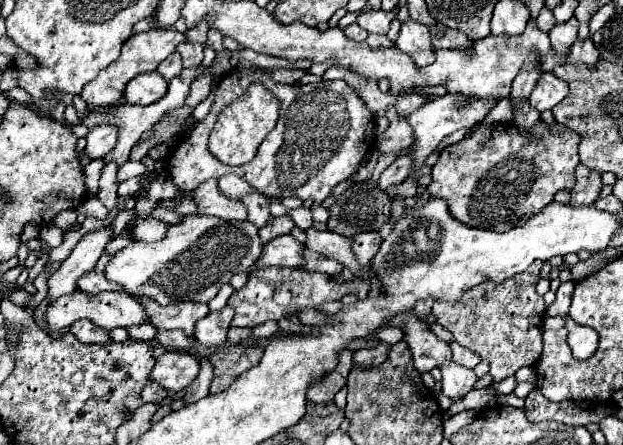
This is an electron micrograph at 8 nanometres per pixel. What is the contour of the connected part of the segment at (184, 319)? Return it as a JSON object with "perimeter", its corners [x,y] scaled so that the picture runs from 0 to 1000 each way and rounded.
{"perimeter":[[[218,667],[238,712],[241,726],[254,739],[289,739],[295,748],[302,748],[302,757],[311,757],[311,735],[315,721],[327,717],[334,708],[334,685],[327,681],[311,681],[311,676],[279,676],[273,685],[254,685],[250,676],[244,676],[241,667]]]}

